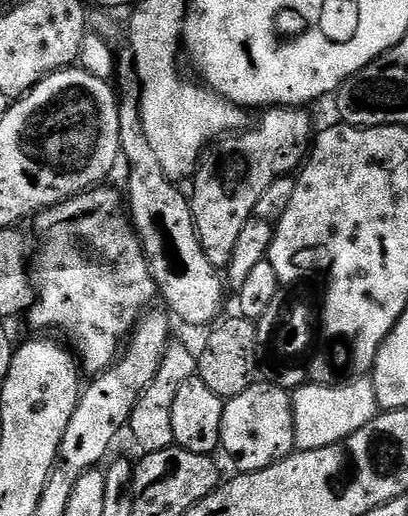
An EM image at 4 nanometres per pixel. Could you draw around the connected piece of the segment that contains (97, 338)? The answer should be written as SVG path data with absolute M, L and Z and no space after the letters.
M106 188L87 189L45 210L37 218L42 228L42 246L32 257L32 277L38 286L28 310L30 325L34 329L59 329L67 337L65 340L79 366L85 372L87 369L90 375L103 373L114 363L138 320L155 304L158 293L158 284L124 208L123 194L119 190L118 194L116 190Z

